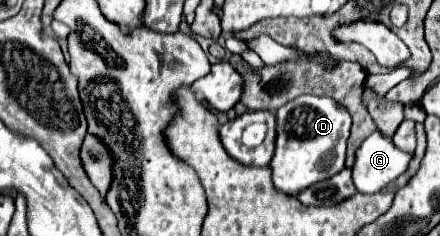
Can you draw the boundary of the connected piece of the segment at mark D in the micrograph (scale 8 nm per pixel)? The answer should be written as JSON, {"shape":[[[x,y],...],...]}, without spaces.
{"shape":[[[299,96],[277,110],[277,148],[269,164],[277,190],[297,196],[311,184],[335,176],[345,168],[351,118],[345,106],[329,96]]]}

